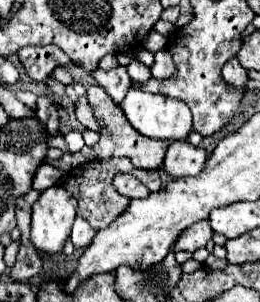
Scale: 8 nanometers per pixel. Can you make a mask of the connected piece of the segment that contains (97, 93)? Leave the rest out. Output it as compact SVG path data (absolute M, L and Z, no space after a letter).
M99 85L89 87L87 89L87 99L89 99L89 105L93 109L95 119L101 125L101 131L99 131L101 139L99 139L99 143L93 145L93 147L83 147L77 153L65 153L59 161L47 159L49 165L55 165L55 167L59 167L63 171L71 171L71 169L83 165L85 161L91 161L91 159L109 159L109 157L129 157L133 161L133 165L141 167L141 169L159 169L163 165L163 155L165 155L165 149L167 149L169 143L163 143L163 141L157 141L157 139L147 139L147 137L139 135L131 127L131 123L127 123L121 107L113 103L113 99L105 93L103 87L99 87Z

